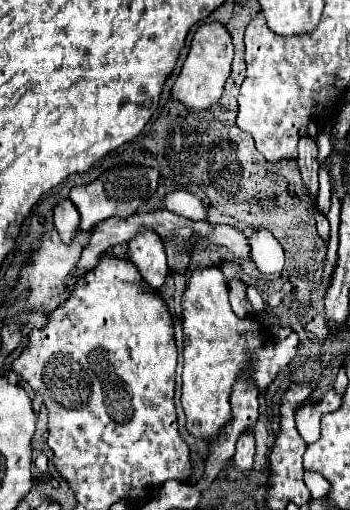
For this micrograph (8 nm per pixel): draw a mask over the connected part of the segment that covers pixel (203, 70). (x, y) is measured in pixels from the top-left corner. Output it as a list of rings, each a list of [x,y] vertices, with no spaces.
[[[211,21],[201,25],[193,39],[191,39],[191,49],[187,53],[187,59],[175,79],[175,85],[171,89],[171,97],[183,103],[191,111],[203,111],[219,103],[225,81],[231,73],[231,61],[233,61],[233,43],[227,27],[219,21]]]

